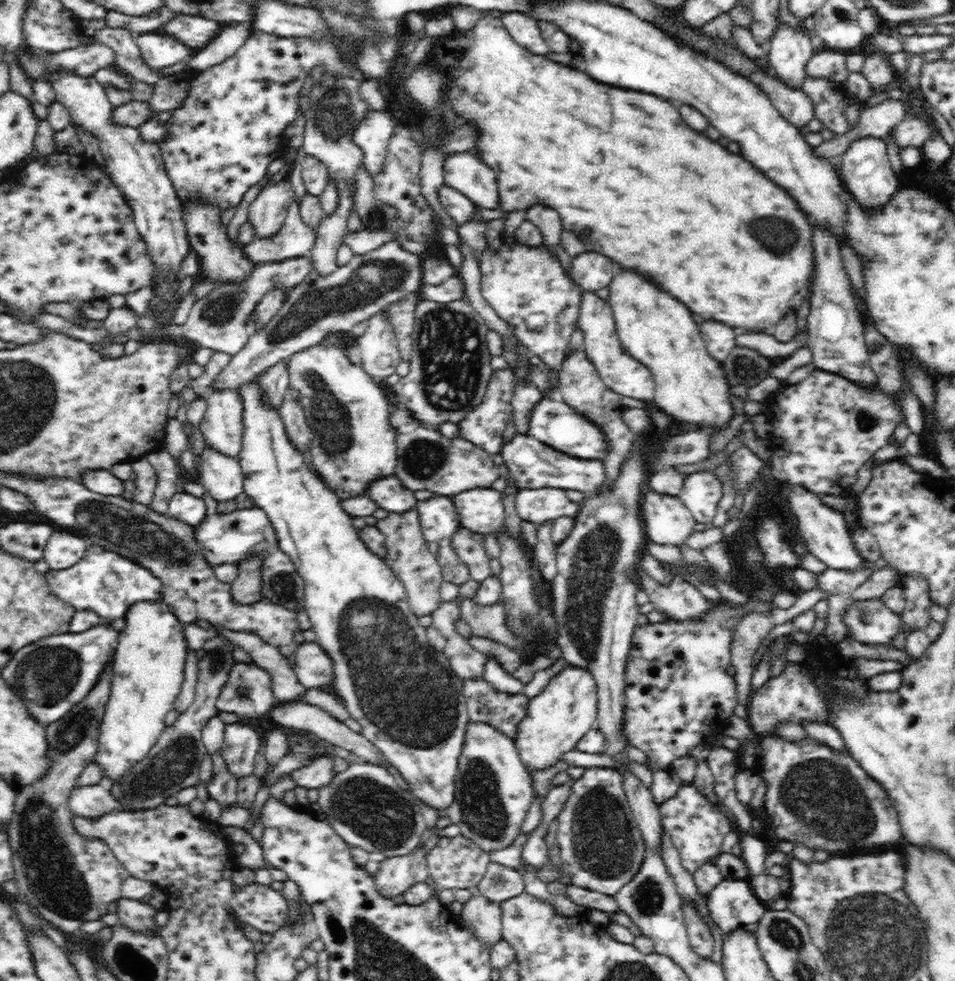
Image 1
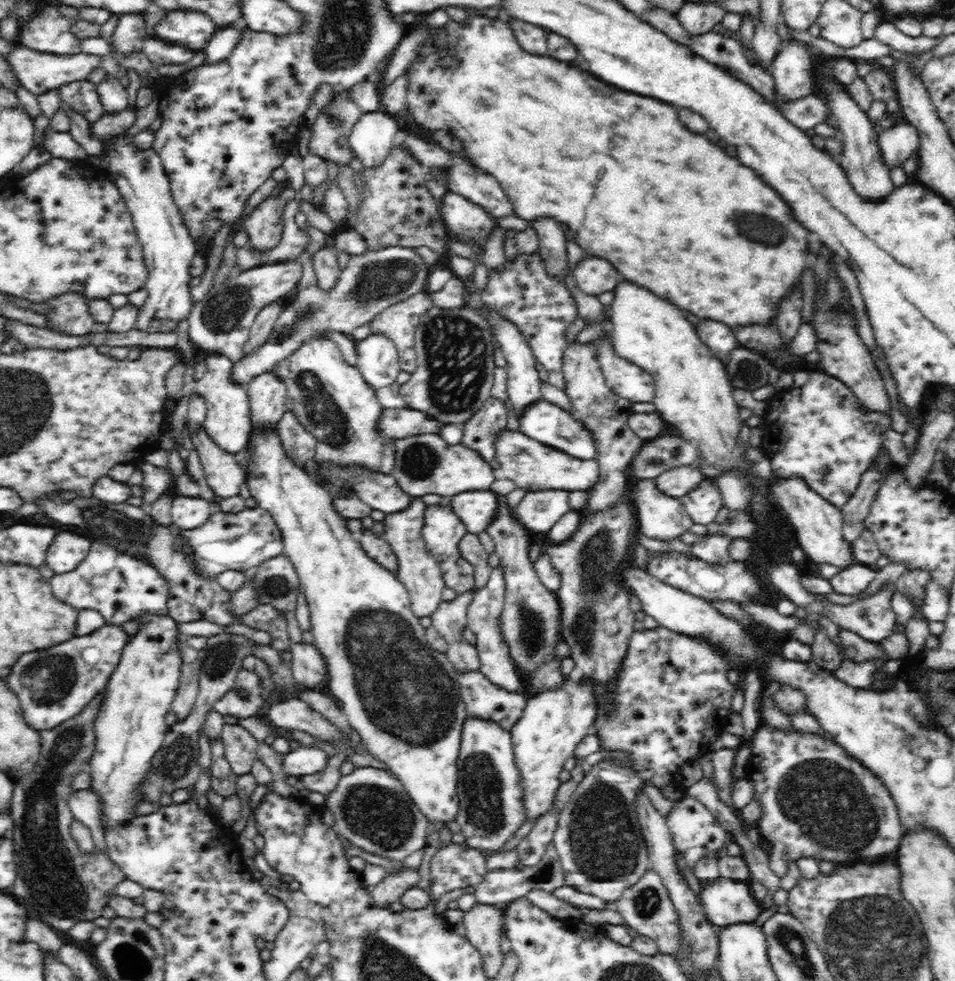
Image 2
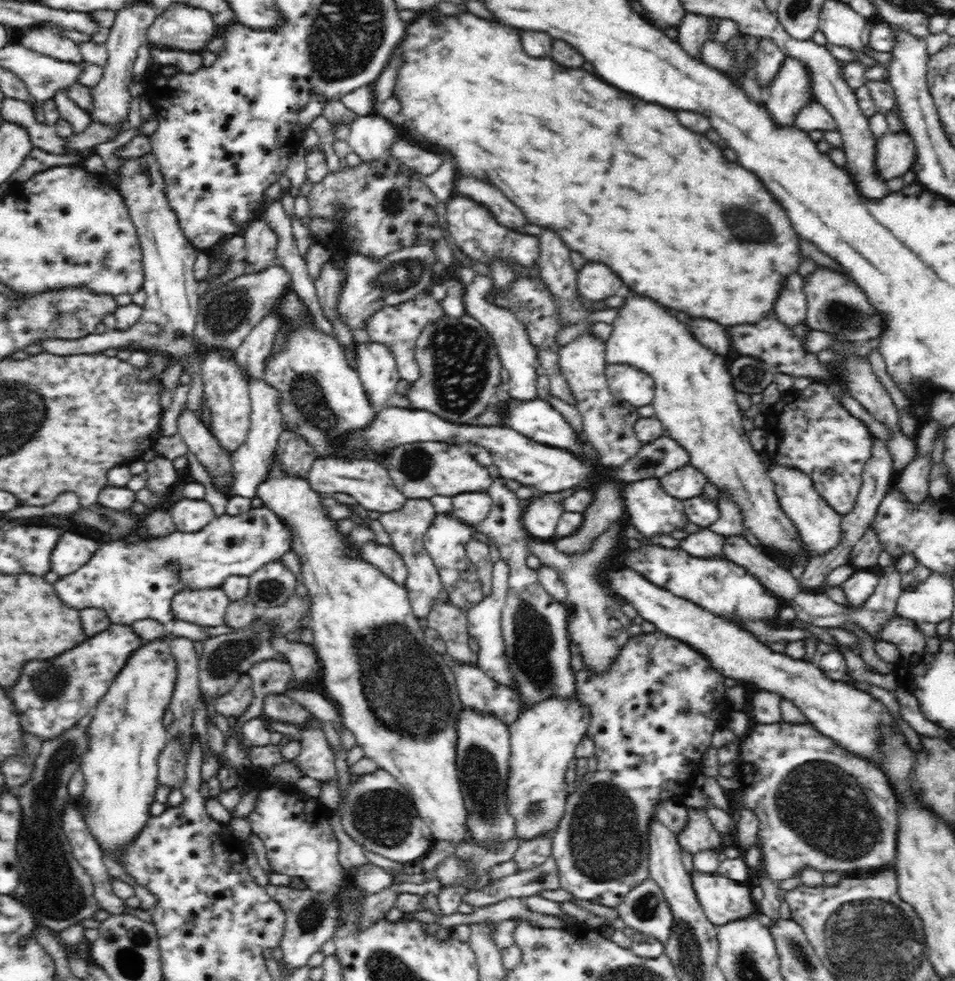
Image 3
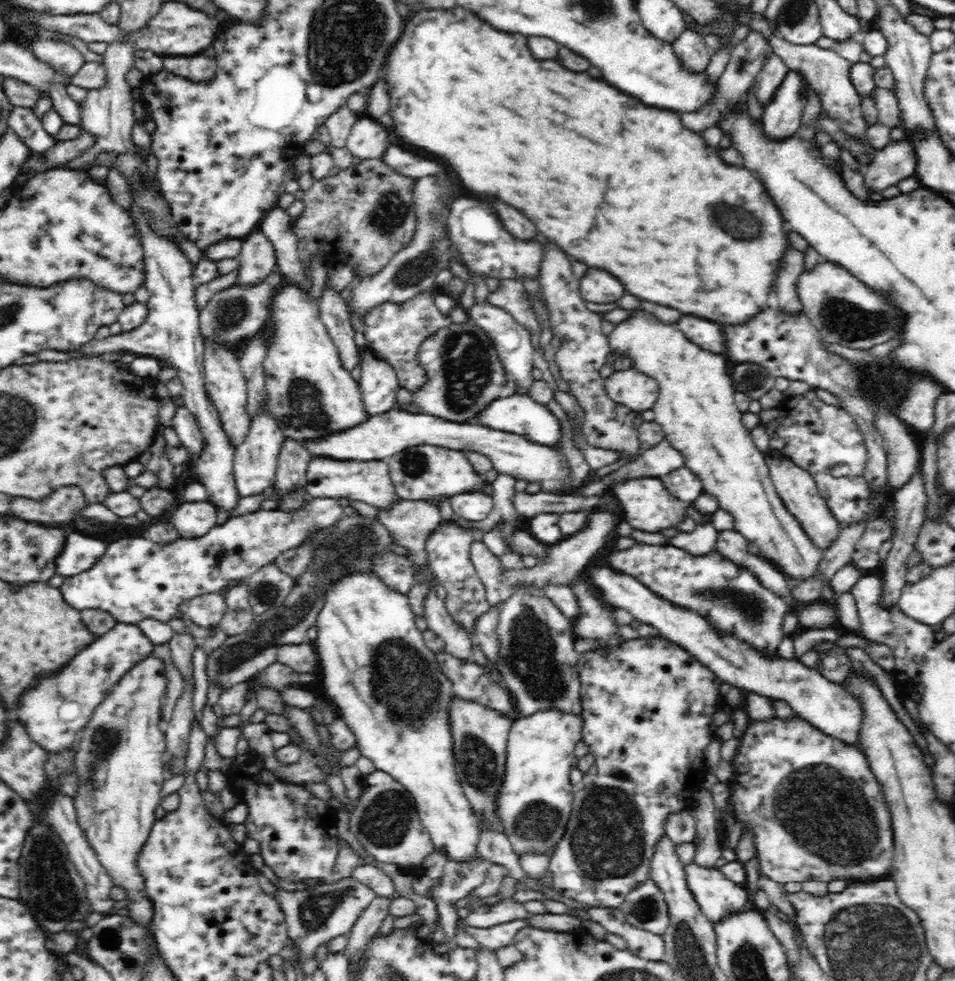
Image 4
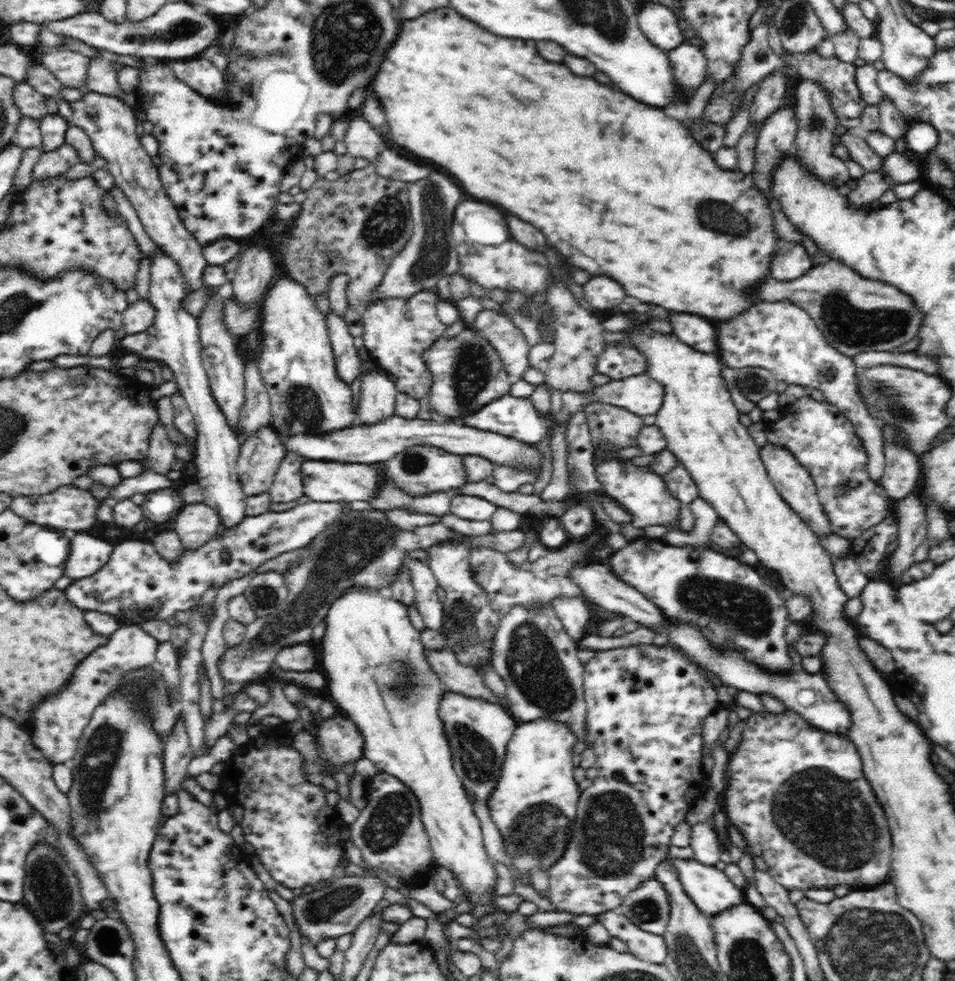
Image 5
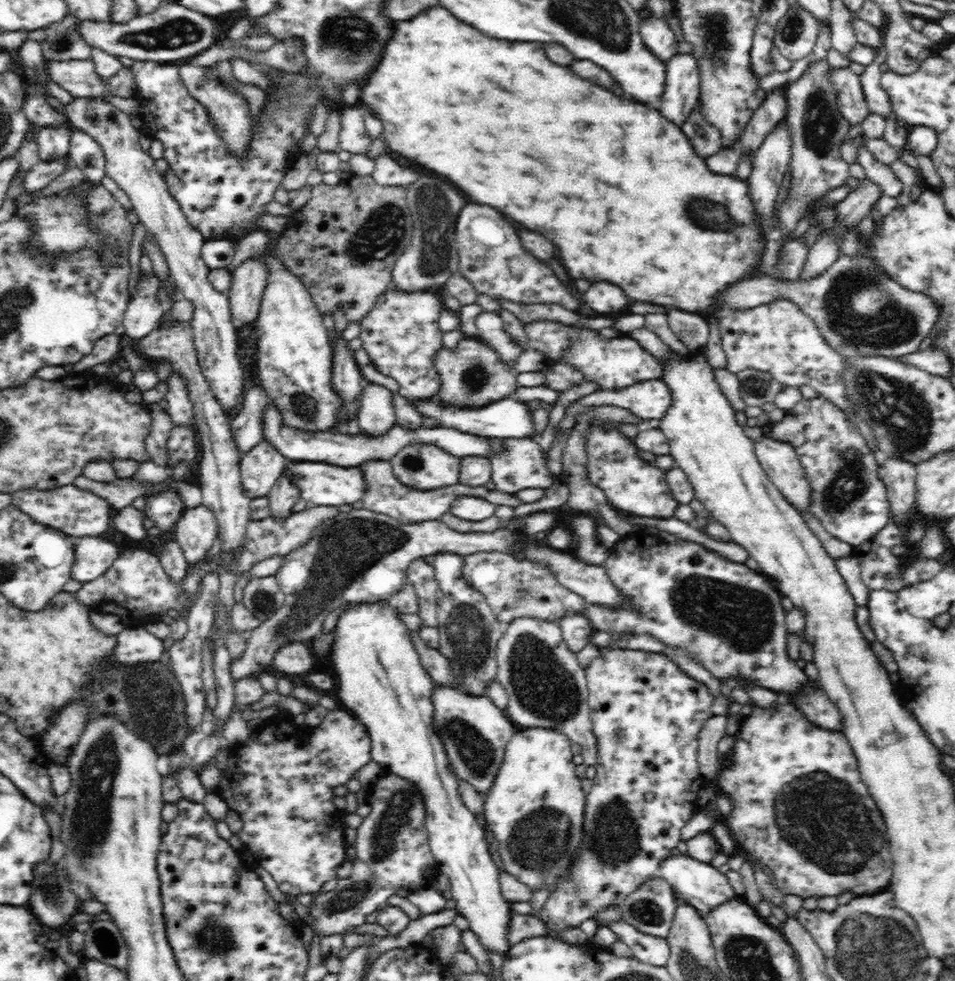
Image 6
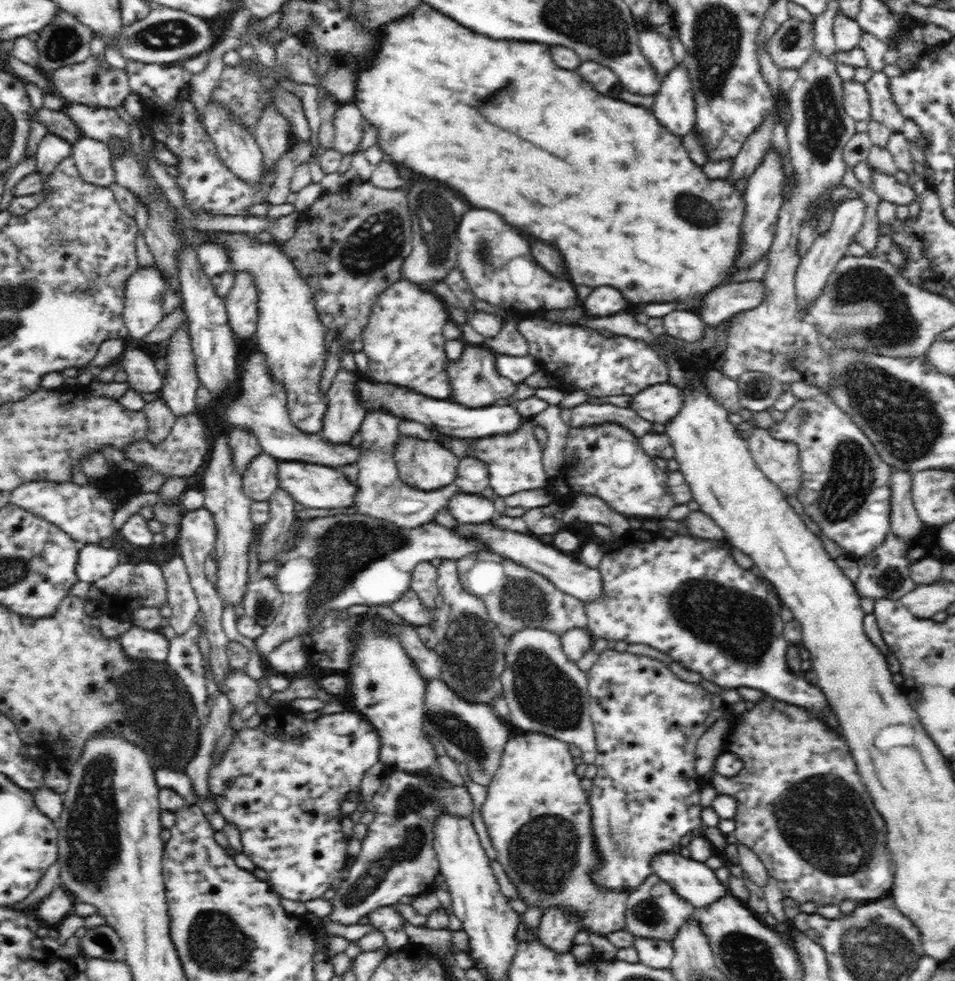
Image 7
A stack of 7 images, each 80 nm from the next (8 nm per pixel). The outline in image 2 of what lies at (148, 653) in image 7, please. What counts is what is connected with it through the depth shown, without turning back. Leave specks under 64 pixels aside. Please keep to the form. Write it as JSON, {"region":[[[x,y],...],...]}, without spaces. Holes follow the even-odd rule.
{"region":[[[106,625],[90,636],[72,637],[58,646],[52,646],[50,650],[29,652],[17,660],[16,666],[12,668],[12,674],[8,676],[8,686],[12,692],[16,692],[20,706],[24,706],[24,716],[32,720],[32,728],[40,732],[56,728],[56,725],[61,725],[64,721],[82,712],[100,692],[105,692],[109,678],[117,667],[128,640],[128,634],[122,626]]]}

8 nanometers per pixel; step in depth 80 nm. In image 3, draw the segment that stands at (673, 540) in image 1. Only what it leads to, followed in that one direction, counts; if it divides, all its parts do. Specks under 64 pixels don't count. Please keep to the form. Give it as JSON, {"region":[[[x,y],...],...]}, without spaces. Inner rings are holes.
{"region":[[[646,478],[623,483],[622,498],[629,524],[643,536],[670,535],[675,530],[683,530],[689,522],[684,511],[684,502],[668,495],[659,479]]]}

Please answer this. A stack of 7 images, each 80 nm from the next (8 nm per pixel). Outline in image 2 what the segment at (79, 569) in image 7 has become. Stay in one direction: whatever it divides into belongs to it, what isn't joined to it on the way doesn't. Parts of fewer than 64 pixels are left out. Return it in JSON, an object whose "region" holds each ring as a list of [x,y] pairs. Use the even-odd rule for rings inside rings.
{"region":[[[62,532],[55,536],[46,556],[47,567],[55,574],[62,574],[76,569],[84,562],[92,550],[93,538]]]}

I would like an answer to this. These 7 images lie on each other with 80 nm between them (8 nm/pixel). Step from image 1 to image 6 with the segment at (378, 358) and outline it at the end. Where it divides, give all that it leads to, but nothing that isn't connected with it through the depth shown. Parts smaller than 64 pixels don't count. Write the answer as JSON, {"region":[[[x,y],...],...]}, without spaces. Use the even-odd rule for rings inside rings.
{"region":[[[369,383],[361,394],[361,407],[357,414],[362,435],[380,437],[396,426],[392,405],[392,392],[380,384]]]}

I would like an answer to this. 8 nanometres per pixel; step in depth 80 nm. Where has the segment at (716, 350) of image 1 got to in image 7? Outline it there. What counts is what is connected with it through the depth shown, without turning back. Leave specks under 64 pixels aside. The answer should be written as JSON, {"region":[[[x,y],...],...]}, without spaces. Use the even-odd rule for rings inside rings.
{"region":[[[670,312],[664,318],[663,329],[666,334],[686,340],[686,343],[696,343],[703,338],[706,324],[696,314],[690,312]]]}

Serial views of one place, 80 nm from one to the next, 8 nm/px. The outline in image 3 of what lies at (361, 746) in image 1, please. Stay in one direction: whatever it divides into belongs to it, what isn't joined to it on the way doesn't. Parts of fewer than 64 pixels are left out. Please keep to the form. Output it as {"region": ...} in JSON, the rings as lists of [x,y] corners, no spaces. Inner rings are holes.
{"region":[[[283,693],[268,694],[262,704],[265,718],[274,718],[274,720],[280,720],[280,722],[290,722],[294,726],[304,724],[304,720],[312,715],[308,712],[308,709],[295,703]]]}

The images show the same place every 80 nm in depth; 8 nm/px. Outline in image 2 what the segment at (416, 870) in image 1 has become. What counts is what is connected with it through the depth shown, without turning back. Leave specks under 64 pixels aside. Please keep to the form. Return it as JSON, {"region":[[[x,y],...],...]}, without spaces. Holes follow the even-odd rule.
{"region":[[[399,868],[399,873],[387,874],[387,877],[379,882],[372,889],[372,899],[376,900],[378,905],[389,905],[404,894],[412,885],[416,885],[420,880],[418,871],[406,870]]]}

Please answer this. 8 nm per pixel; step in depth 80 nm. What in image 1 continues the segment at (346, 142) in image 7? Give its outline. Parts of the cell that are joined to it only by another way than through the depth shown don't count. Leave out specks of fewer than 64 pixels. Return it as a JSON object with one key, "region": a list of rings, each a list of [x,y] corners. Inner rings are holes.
{"region":[[[369,110],[352,134],[363,153],[364,166],[372,176],[382,170],[397,127],[396,120],[386,111]]]}

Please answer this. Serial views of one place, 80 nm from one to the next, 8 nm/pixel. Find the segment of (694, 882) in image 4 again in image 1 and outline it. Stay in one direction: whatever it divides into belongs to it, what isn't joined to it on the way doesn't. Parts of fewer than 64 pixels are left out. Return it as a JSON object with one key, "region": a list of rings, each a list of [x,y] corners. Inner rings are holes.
{"region":[[[724,879],[705,896],[712,920],[725,934],[759,922],[767,911],[765,902],[752,892],[748,879]]]}

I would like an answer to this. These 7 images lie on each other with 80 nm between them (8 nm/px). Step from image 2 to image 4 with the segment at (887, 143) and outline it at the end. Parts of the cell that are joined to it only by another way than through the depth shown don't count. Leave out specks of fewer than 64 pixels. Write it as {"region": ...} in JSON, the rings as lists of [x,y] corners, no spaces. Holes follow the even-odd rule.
{"region":[[[910,140],[892,141],[875,153],[872,162],[862,172],[863,186],[868,194],[882,193],[900,180],[916,177],[917,155]]]}

